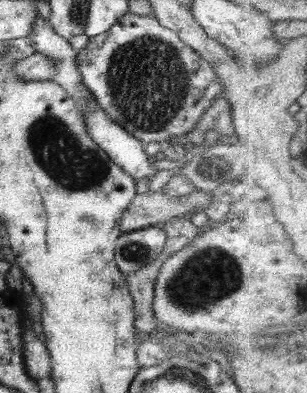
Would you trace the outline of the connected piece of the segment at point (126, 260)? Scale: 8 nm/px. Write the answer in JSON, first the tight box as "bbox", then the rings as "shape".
{"bbox":[114,225,167,276],"shape":[[[162,225],[121,233],[114,254],[121,273],[127,276],[151,264],[163,251],[166,240],[167,235]]]}

